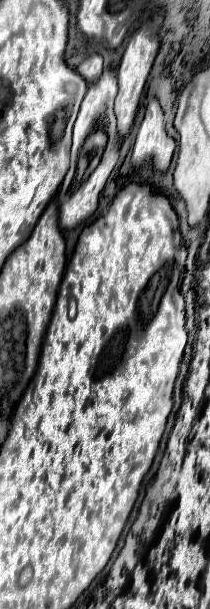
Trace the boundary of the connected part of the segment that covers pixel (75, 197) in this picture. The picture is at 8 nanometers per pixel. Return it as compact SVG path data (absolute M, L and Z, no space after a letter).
M110 132L110 142L102 154L98 168L90 174L90 178L84 184L80 184L80 188L68 200L60 204L62 230L76 228L96 212L100 192L104 190L104 184L118 162L118 142L120 138L116 136L116 132Z

